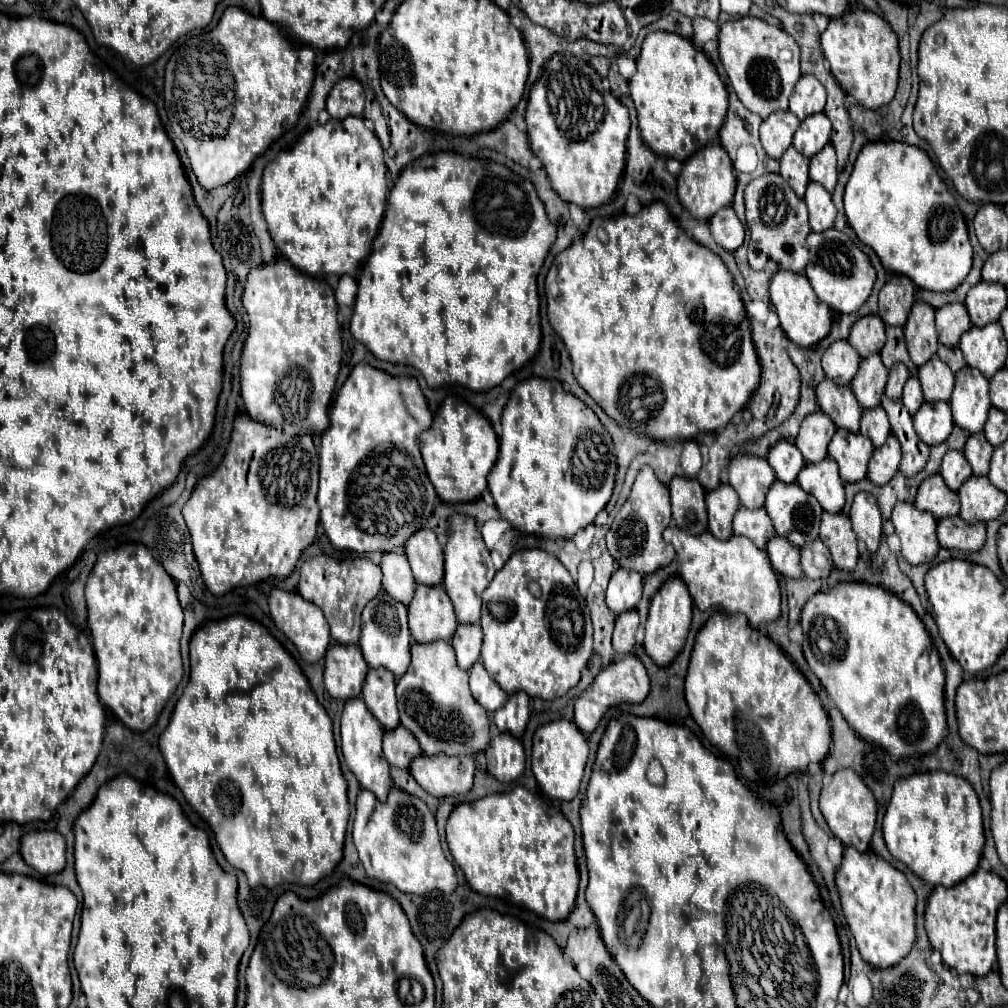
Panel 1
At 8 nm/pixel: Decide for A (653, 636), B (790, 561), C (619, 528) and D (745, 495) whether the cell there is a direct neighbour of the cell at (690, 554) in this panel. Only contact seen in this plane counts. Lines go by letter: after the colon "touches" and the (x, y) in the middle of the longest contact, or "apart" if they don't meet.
A: touches (687, 587)
B: touches (771, 563)
C: touches (668, 541)
D: apart

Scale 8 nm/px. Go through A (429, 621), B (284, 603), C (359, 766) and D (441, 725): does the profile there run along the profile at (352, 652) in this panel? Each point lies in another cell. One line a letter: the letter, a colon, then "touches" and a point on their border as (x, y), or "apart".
A: apart
B: touches (326, 650)
C: touches (352, 697)
D: apart

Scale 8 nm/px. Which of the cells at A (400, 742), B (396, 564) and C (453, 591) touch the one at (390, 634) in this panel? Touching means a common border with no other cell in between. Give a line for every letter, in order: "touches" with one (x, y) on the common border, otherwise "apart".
A: apart
B: touches (393, 597)
C: apart

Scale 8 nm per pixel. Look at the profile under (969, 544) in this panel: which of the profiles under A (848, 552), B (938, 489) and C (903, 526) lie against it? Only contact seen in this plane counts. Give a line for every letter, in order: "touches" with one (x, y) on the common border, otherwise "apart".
A: apart
B: touches (947, 516)
C: touches (936, 534)

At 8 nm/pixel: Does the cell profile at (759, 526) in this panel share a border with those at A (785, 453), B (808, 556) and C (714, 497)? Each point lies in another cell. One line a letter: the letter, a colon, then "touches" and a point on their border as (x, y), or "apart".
A: apart
B: apart
C: touches (732, 519)

